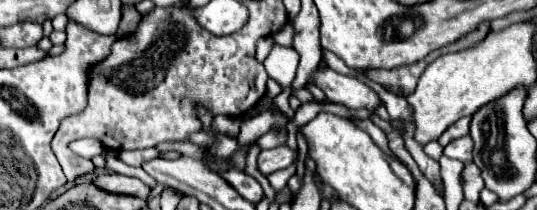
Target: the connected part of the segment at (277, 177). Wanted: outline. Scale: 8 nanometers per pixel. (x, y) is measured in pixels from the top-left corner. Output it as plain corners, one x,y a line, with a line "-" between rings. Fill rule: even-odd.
298,159
295,160
289,167
276,171
267,177
274,189
281,190
287,185
288,180
296,174
297,161

